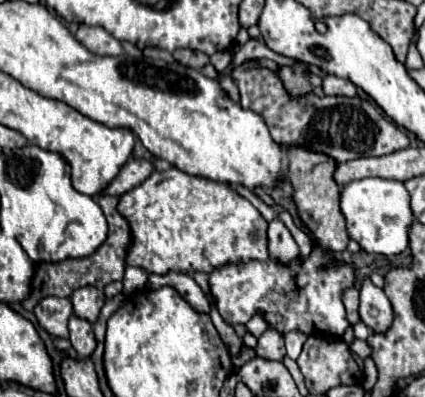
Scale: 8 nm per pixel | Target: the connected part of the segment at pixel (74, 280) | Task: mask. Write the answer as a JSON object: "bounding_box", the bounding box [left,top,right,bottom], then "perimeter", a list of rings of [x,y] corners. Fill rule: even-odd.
{"bounding_box":[22,195,132,309],"perimeter":[[[102,195],[96,199],[98,205],[102,207],[106,221],[108,221],[108,239],[104,241],[104,245],[90,257],[84,259],[66,259],[60,263],[36,263],[36,275],[32,279],[32,293],[30,299],[26,299],[22,305],[24,309],[32,309],[42,297],[48,295],[56,295],[56,297],[70,297],[74,289],[78,287],[86,287],[86,285],[94,285],[98,289],[104,289],[108,283],[112,281],[122,281],[124,277],[124,269],[126,269],[126,255],[132,247],[132,233],[130,233],[130,225],[128,221],[118,213],[118,197],[112,195]]]}

